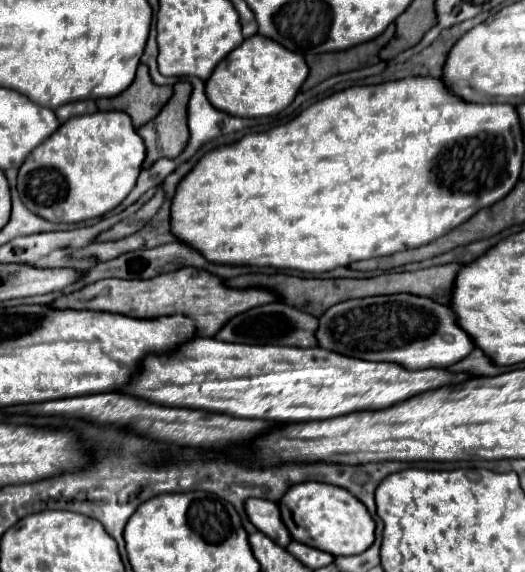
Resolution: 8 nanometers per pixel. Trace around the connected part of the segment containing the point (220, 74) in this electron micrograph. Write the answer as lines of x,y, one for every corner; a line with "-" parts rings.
254,35
240,47
236,47
236,51
228,55
228,59
222,59
218,63
216,71
206,81
206,91
210,103
230,115
272,117
284,111
294,101
306,77
308,65
304,61
304,55
280,47
280,43
264,35

